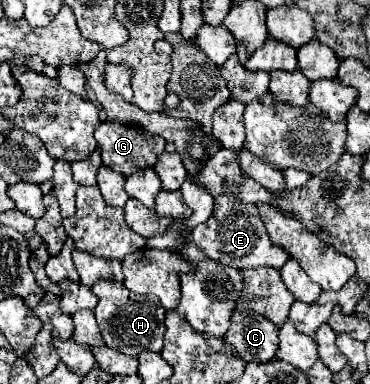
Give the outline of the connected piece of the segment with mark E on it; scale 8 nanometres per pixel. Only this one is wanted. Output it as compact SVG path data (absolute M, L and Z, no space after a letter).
M234 184L228 188L228 192L222 192L216 202L212 216L204 222L198 224L192 230L192 242L212 260L234 266L234 268L258 268L258 266L272 266L272 268L282 268L284 262L290 258L284 248L274 246L268 238L268 232L264 228L264 222L260 220L258 208L254 204L244 204L240 202L238 196L240 184Z

